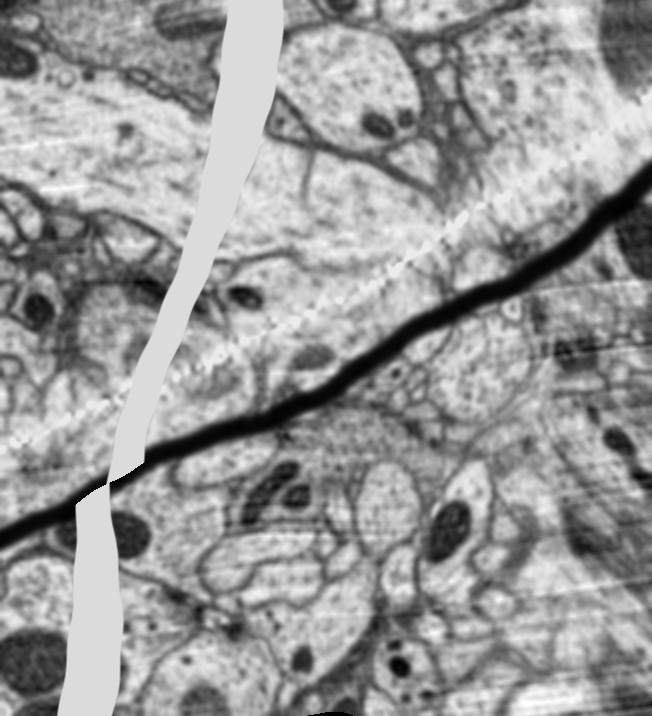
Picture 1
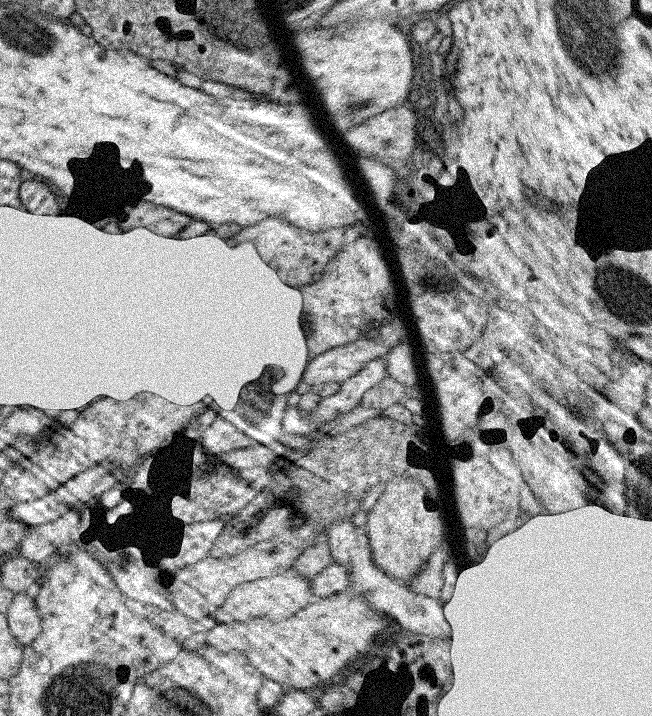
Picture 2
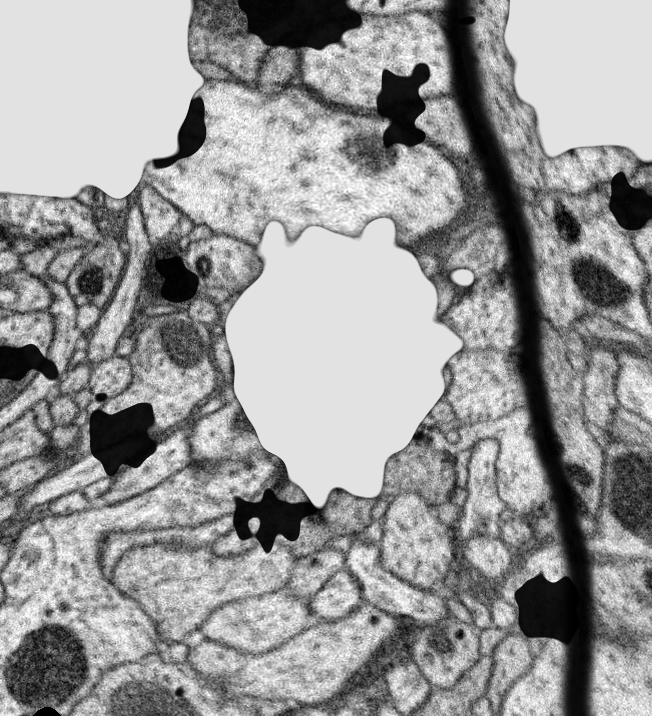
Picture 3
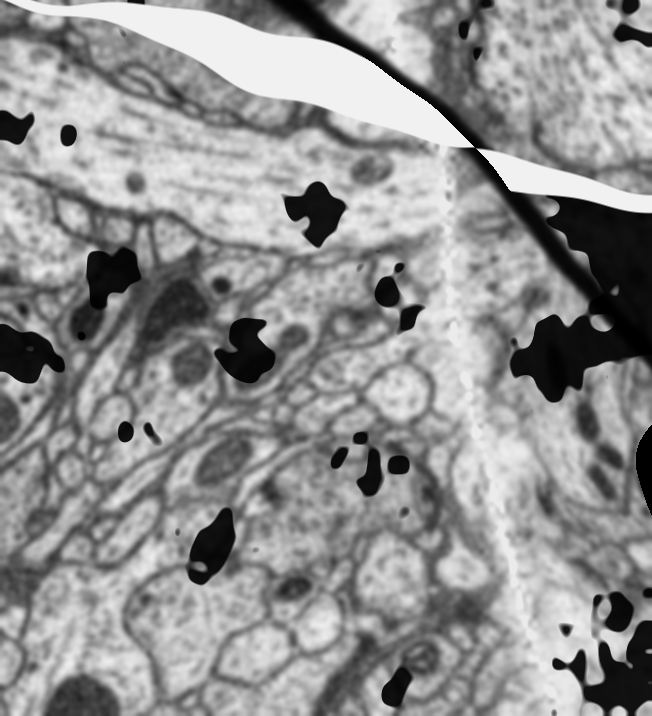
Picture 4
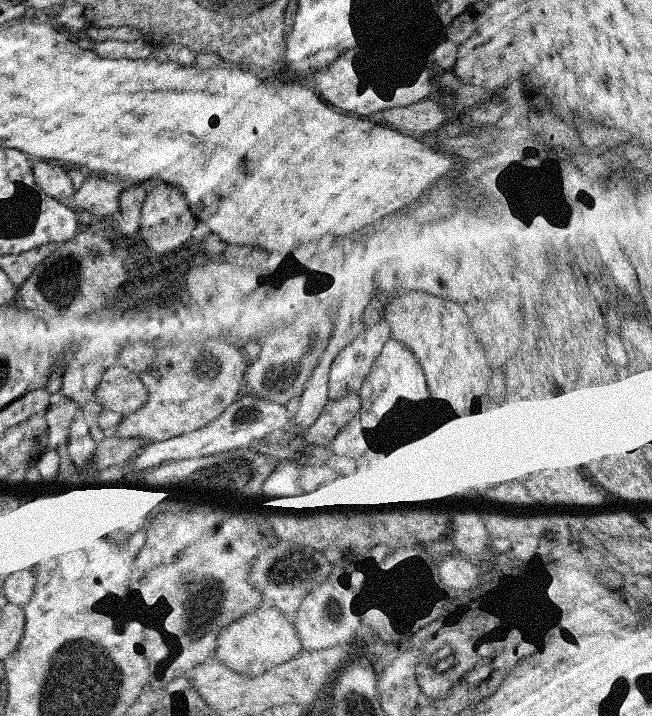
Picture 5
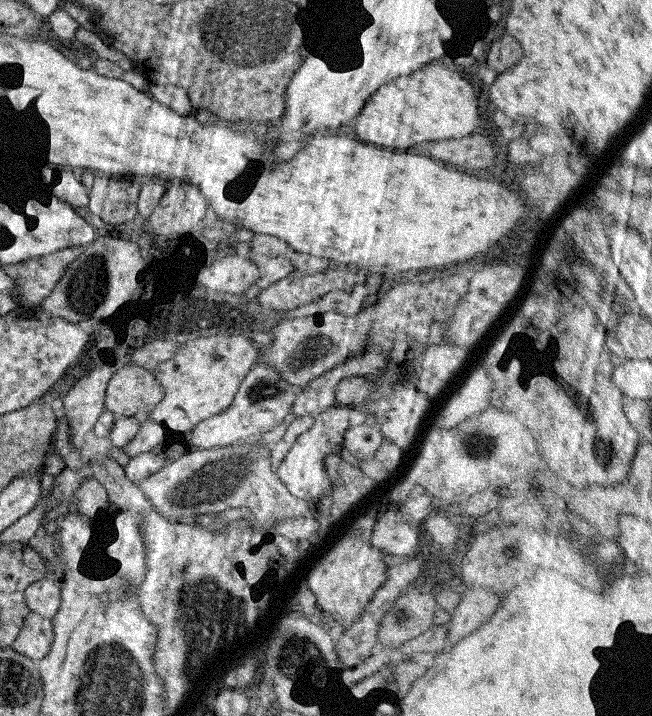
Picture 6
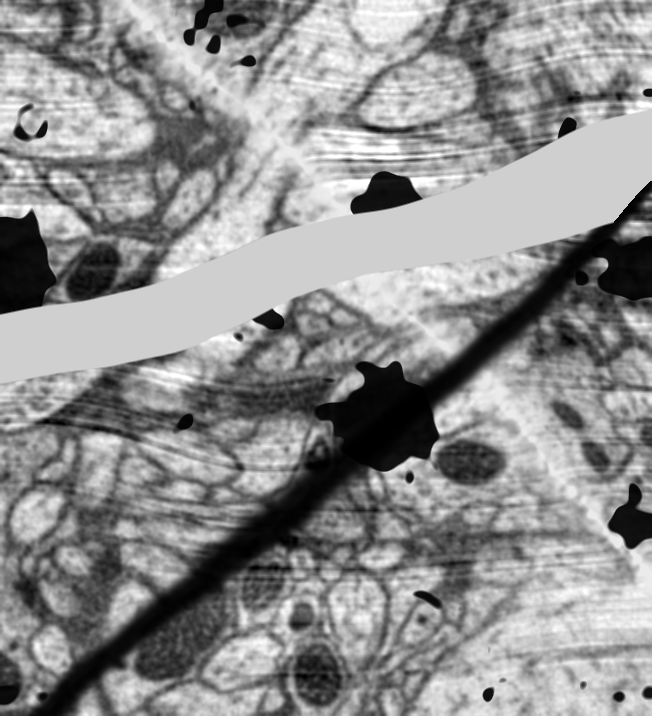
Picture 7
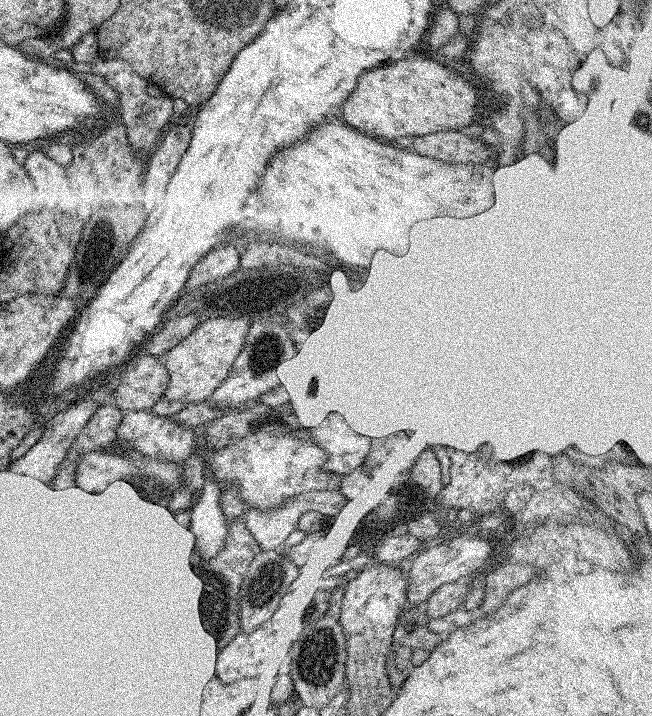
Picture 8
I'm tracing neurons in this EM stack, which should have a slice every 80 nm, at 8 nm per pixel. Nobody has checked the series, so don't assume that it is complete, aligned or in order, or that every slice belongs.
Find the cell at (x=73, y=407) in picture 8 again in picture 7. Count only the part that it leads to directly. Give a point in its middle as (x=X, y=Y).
(x=34, y=513)

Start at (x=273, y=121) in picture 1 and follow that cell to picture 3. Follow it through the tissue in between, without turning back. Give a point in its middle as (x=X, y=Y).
(x=278, y=65)

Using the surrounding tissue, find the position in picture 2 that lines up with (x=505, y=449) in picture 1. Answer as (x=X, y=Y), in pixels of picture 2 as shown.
(x=471, y=478)

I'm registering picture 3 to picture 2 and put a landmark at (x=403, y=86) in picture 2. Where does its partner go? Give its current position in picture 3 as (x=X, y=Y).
(x=436, y=73)

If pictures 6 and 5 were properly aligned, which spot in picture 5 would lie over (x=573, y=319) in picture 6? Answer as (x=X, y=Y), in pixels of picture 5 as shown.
(x=581, y=323)

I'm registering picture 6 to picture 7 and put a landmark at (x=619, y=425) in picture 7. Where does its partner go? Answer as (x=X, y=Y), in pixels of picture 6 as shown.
(x=631, y=412)

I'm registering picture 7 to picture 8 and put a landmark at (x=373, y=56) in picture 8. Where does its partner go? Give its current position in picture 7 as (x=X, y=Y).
(x=399, y=59)

